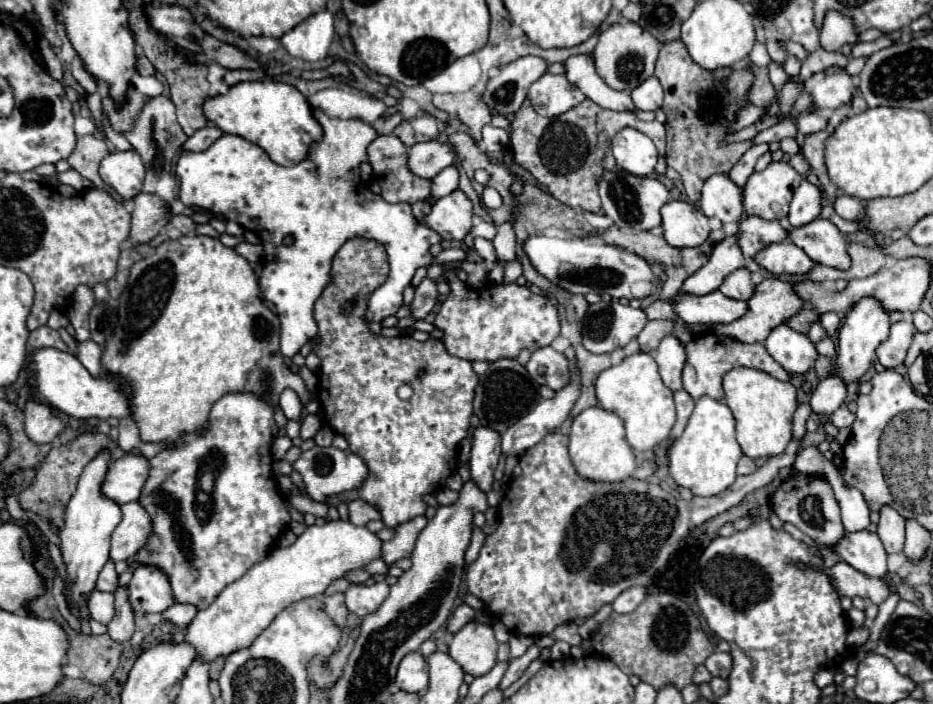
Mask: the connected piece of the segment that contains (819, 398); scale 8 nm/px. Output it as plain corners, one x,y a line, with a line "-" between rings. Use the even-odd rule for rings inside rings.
823,379
813,389
811,409
819,415
833,415
845,403
845,395
847,389
843,387
843,383
839,383
839,379

